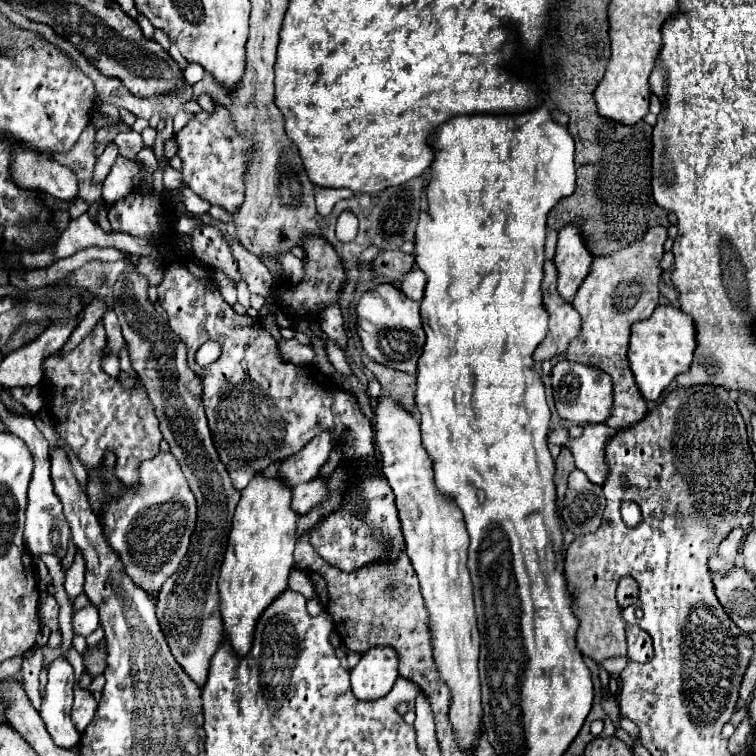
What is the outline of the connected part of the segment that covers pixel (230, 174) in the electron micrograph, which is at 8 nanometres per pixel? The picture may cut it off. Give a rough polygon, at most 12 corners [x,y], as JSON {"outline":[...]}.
{"outline":[[227,110],[179,134],[183,182],[211,204],[243,204],[245,150]]}

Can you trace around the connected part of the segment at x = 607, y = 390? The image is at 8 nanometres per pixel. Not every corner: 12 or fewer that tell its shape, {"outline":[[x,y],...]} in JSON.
{"outline":[[559,360],[555,408],[575,424],[611,414],[611,376]]}

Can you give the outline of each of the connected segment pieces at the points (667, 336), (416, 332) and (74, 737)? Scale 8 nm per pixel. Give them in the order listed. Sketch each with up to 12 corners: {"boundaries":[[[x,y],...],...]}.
{"boundaries":[[[657,306],[633,324],[629,364],[645,400],[689,372],[695,322]],[[377,284],[357,304],[365,352],[417,372],[425,346],[419,302]],[[65,658],[49,666],[41,718],[55,744],[82,736],[69,716],[75,674]]]}

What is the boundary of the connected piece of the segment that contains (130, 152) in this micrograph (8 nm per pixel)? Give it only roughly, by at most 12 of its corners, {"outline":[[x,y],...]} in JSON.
{"outline":[[121,132],[115,136],[119,154],[135,160],[143,148],[137,132]]}

